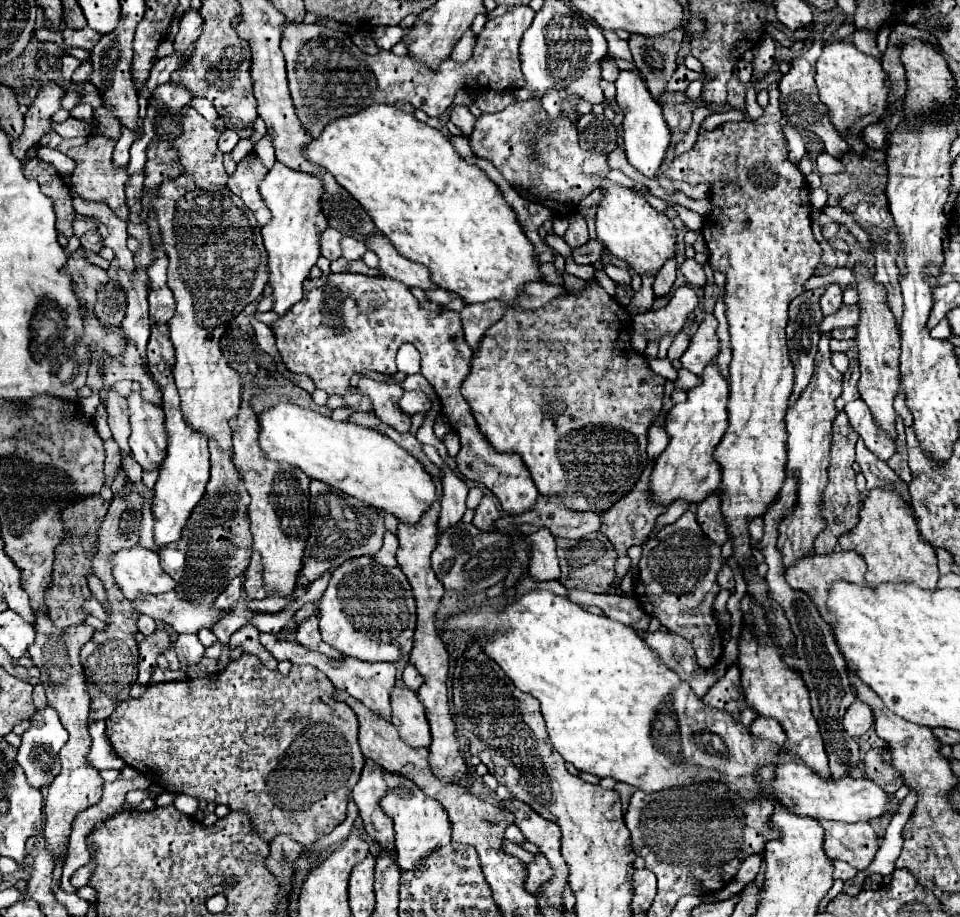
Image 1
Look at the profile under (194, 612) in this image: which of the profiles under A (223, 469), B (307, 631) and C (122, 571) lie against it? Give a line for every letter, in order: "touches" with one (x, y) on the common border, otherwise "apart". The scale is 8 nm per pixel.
A: touches (190, 601)
B: apart
C: touches (152, 593)

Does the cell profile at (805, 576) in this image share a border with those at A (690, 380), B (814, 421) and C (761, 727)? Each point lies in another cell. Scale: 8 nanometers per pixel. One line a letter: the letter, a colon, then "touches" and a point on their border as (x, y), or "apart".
A: apart
B: touches (798, 557)
C: apart

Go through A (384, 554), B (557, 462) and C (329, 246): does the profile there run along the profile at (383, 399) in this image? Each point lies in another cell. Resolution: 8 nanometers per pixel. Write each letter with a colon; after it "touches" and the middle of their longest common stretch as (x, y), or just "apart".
A: apart
B: apart
C: apart

